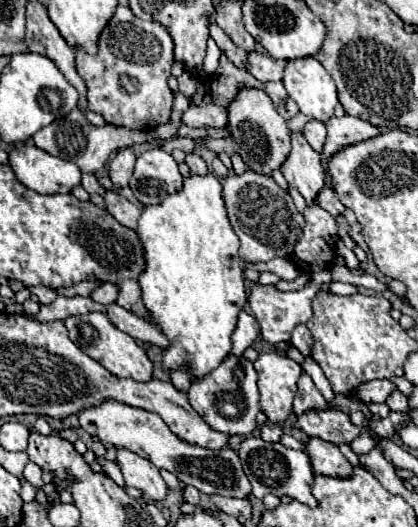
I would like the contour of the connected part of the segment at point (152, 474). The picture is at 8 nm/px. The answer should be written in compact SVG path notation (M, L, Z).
M117 450L117 466L121 468L127 486L139 488L145 496L153 498L155 502L163 502L167 496L167 484L163 482L159 468L151 466L147 458L141 458L139 454L131 450Z

